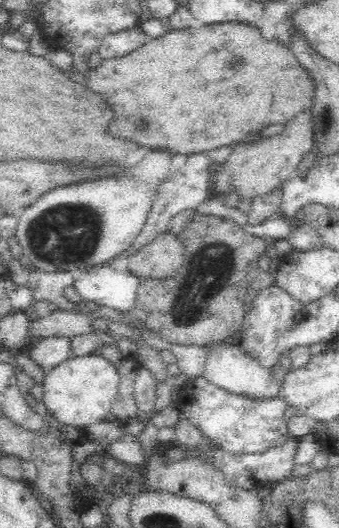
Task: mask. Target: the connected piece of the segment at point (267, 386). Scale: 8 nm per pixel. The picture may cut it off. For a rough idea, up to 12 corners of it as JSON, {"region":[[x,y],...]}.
{"region":[[207,345],[203,379],[243,397],[281,383],[239,345]]}

